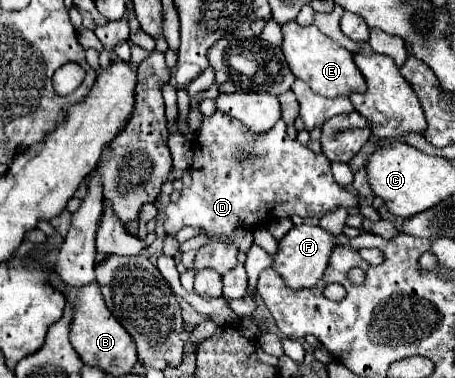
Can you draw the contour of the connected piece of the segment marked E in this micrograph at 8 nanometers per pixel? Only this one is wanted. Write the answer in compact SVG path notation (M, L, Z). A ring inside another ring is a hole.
M291 20L291 22L285 22L281 30L283 30L281 50L287 58L291 72L299 80L307 82L313 92L327 96L327 98L333 98L337 94L365 92L365 78L359 74L359 68L353 62L353 54L341 48L329 36L325 36L315 24L299 26L295 20Z

